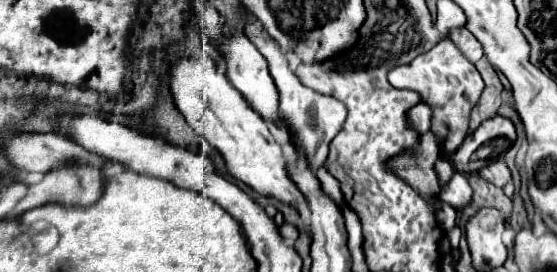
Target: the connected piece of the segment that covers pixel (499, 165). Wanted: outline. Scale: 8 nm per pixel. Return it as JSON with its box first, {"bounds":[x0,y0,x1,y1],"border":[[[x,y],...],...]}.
{"bounds":[479,160,511,186],"border":[[[497,160],[497,162],[493,162],[493,164],[485,166],[485,168],[481,168],[481,170],[479,170],[479,176],[481,176],[483,180],[491,182],[493,186],[503,186],[505,182],[511,180],[509,168],[505,166],[503,160]]]}

